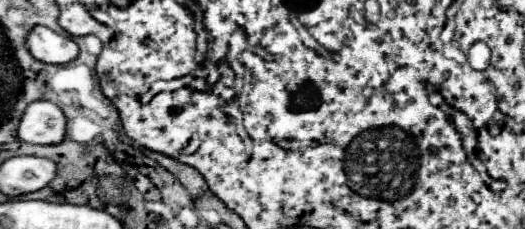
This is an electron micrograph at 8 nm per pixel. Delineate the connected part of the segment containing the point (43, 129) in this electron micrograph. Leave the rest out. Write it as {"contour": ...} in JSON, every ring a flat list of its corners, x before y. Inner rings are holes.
{"contour":[[33,101,21,115,17,137,27,143,55,145,65,135,65,115,51,101]]}

